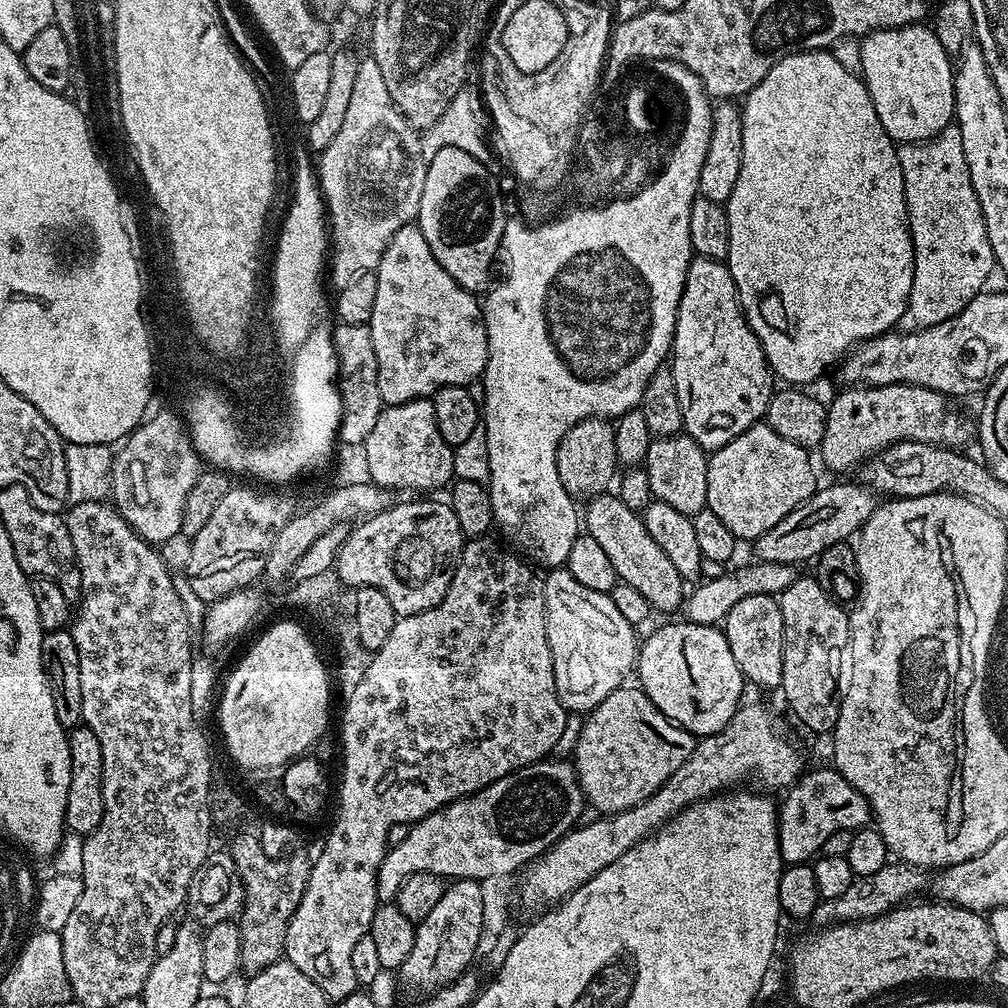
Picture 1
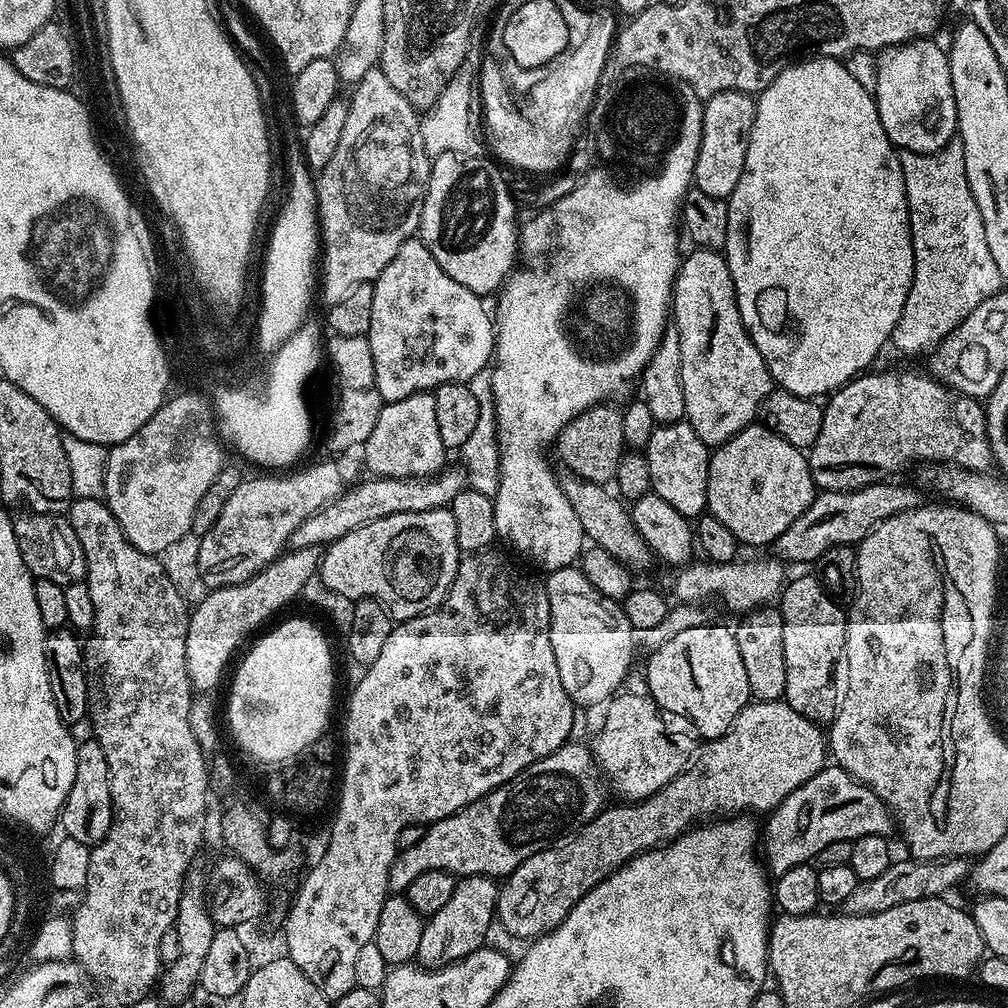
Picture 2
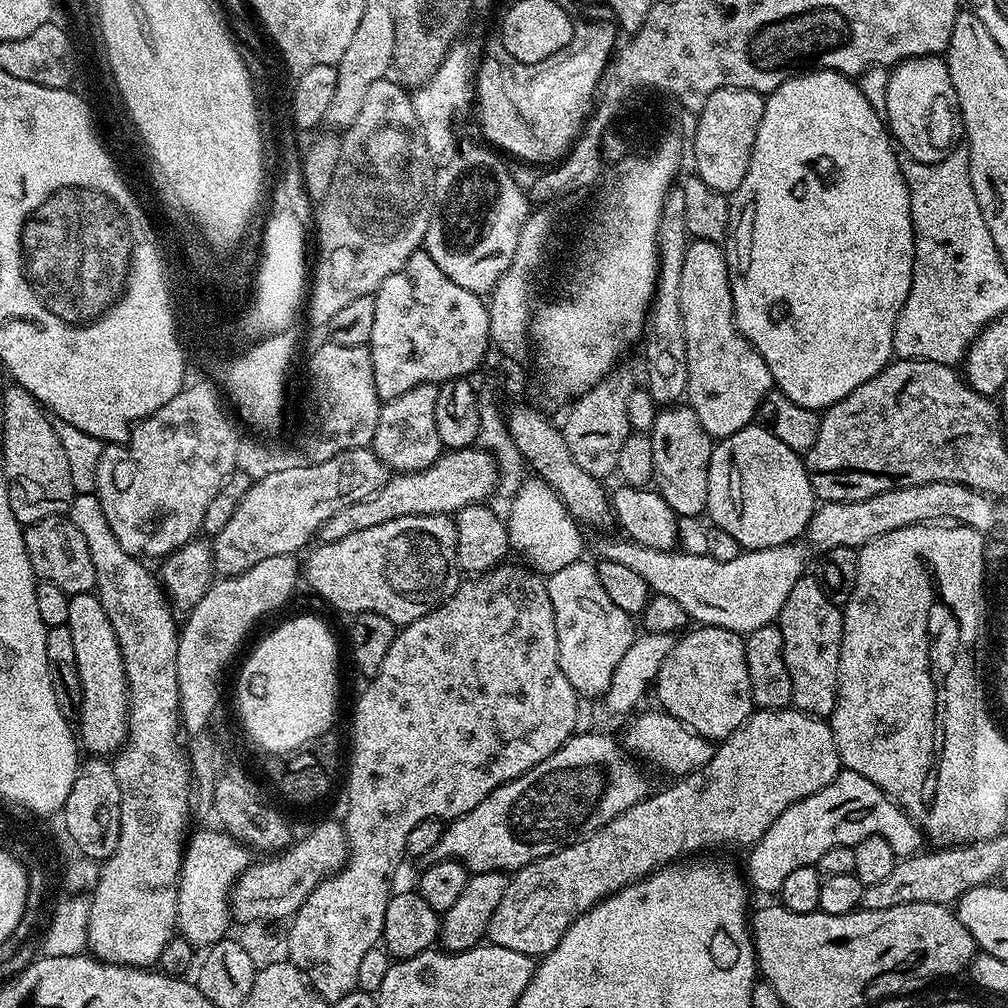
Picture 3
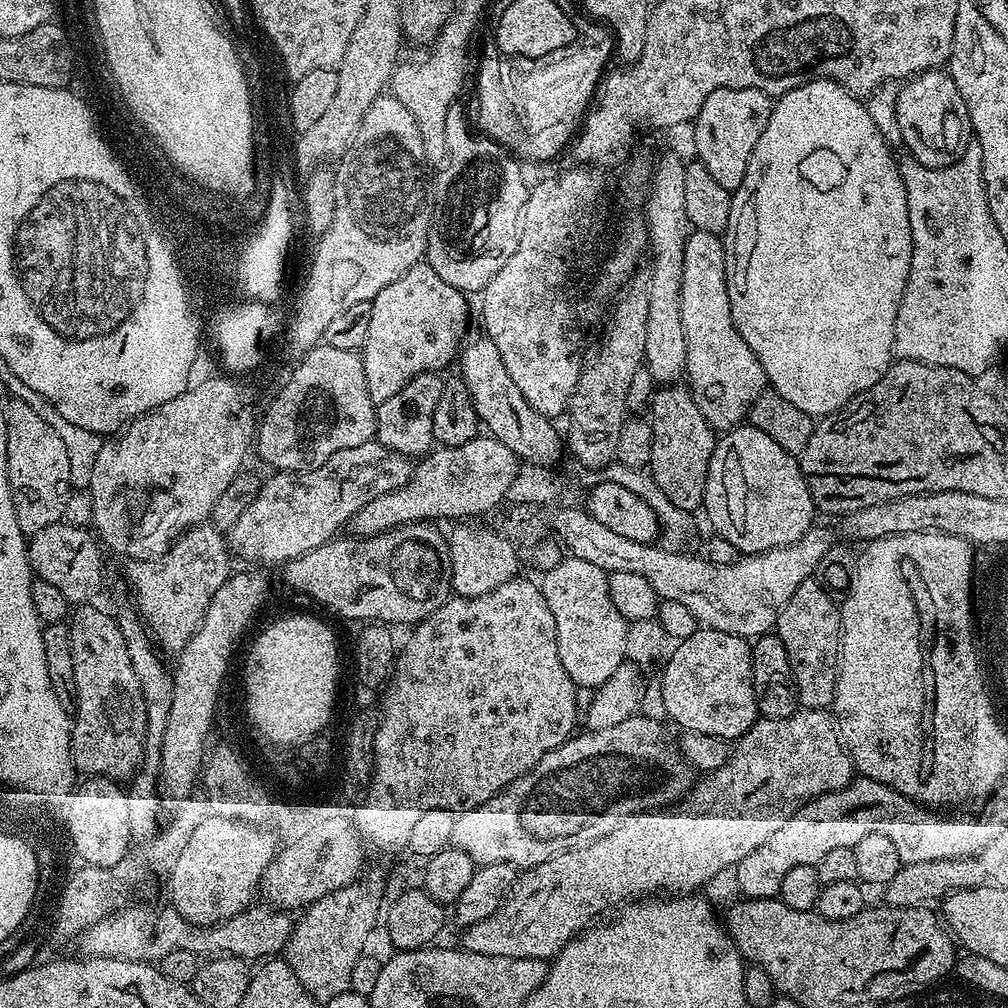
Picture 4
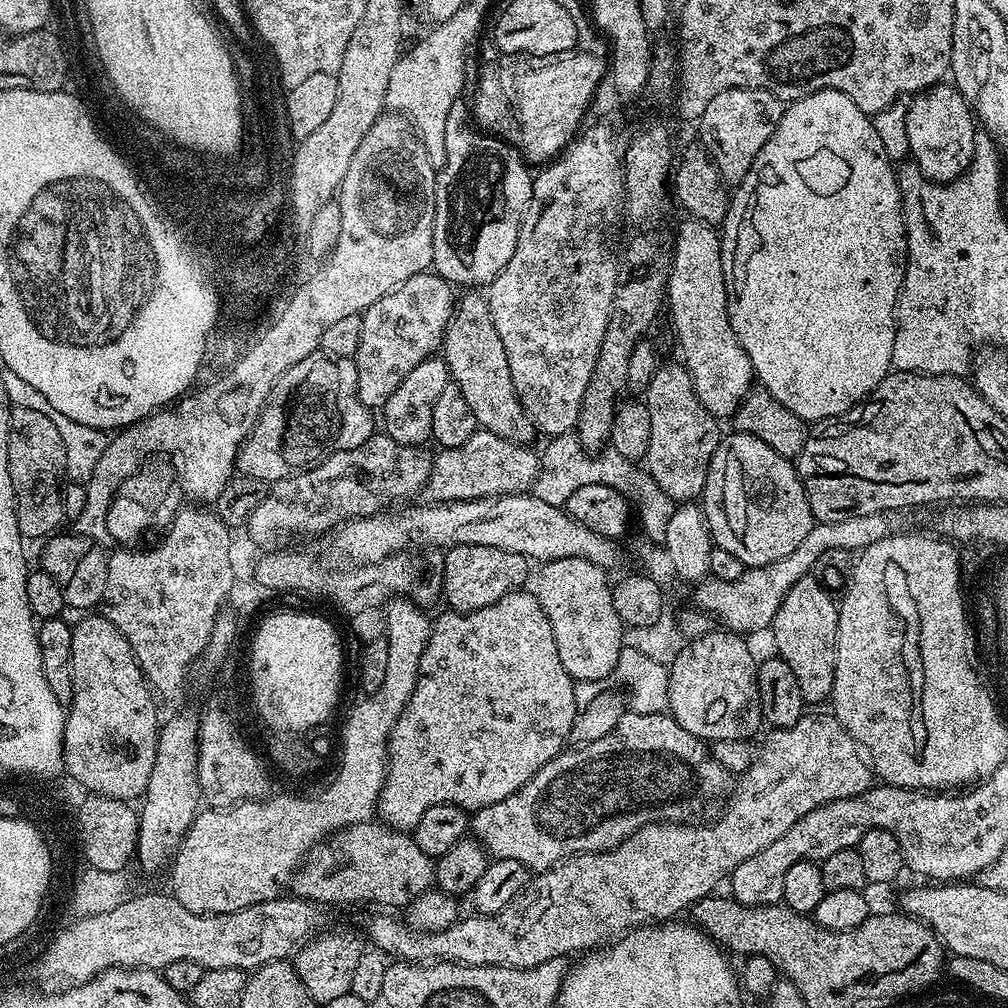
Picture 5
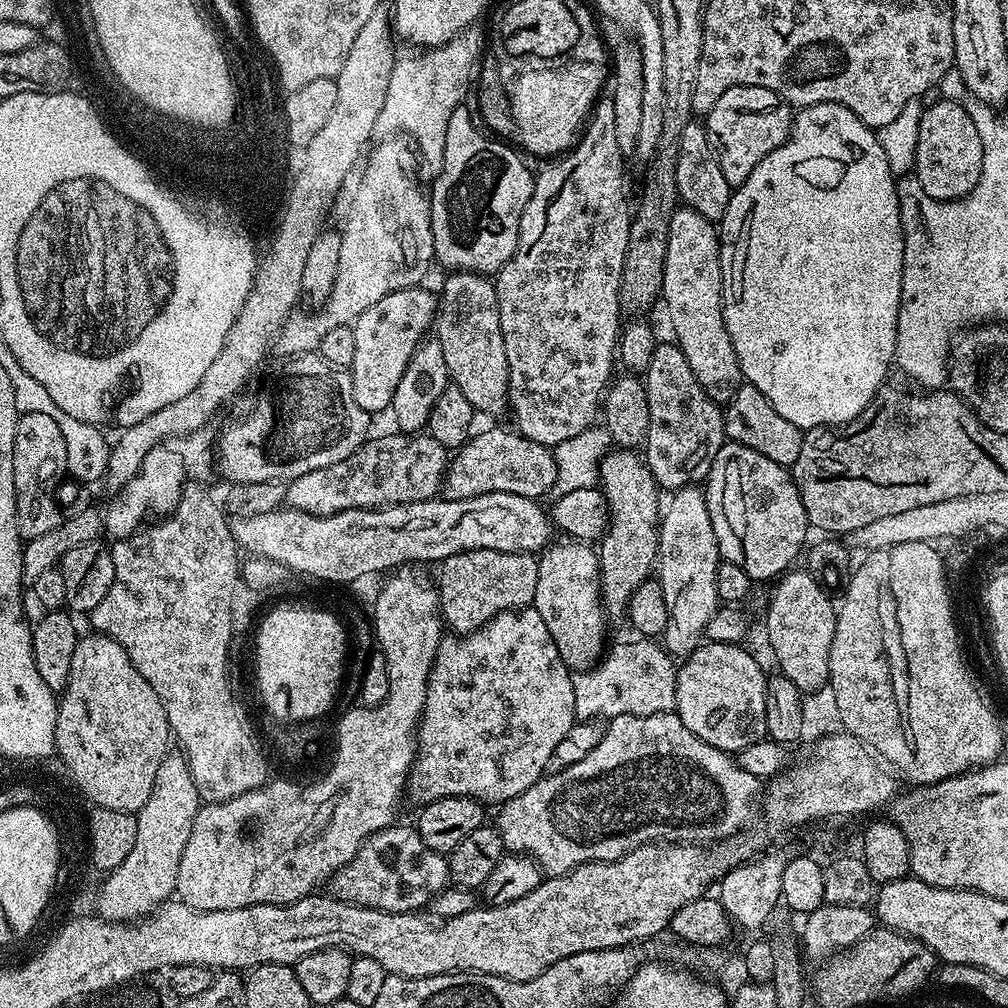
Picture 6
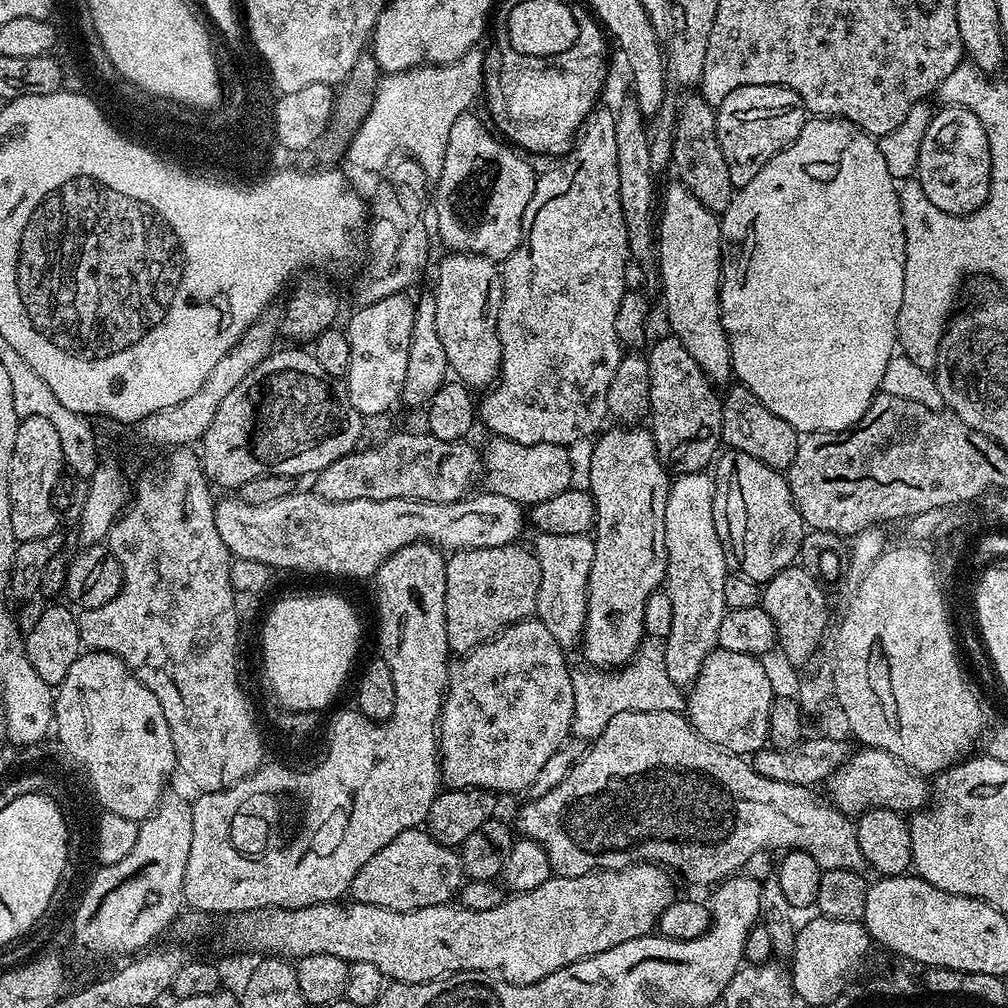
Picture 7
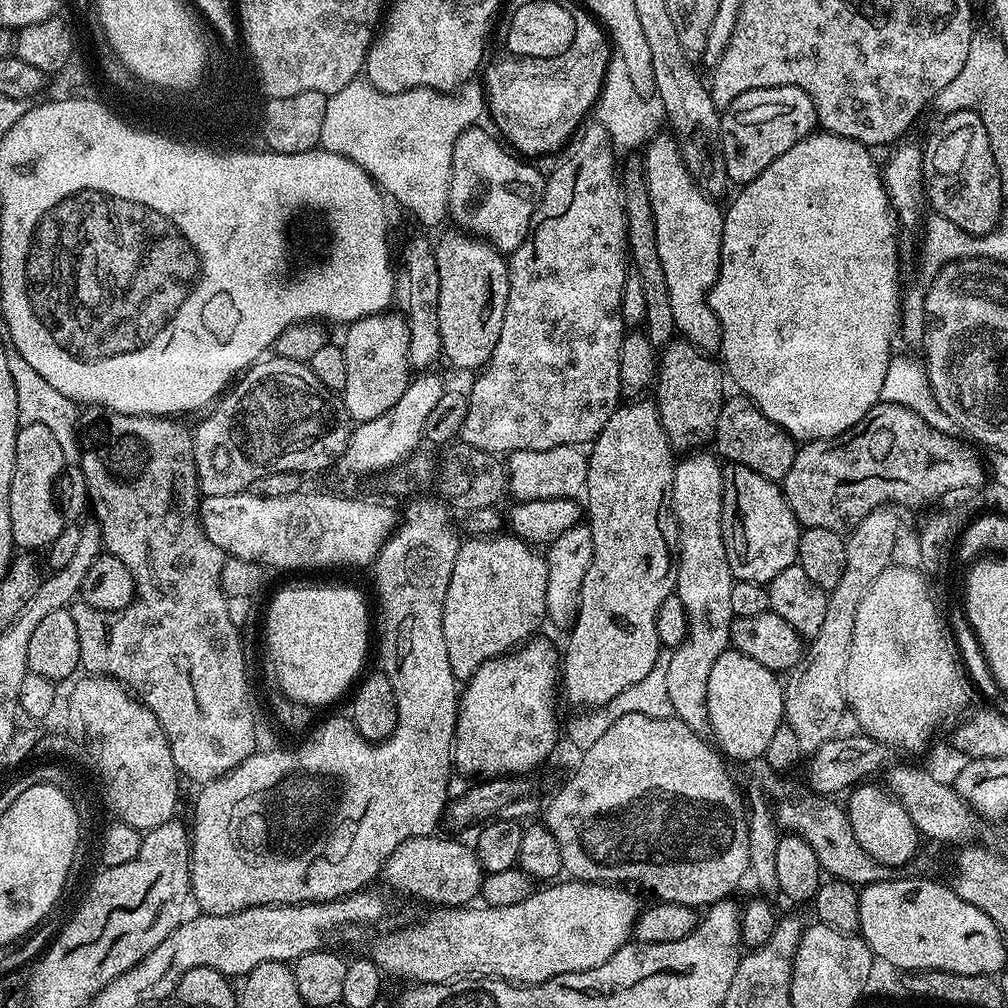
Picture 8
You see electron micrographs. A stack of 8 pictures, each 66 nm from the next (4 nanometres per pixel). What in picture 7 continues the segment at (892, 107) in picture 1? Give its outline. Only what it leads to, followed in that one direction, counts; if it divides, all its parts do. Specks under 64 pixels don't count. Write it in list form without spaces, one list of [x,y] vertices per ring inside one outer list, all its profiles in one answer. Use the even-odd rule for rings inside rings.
[[[944,106],[933,115],[918,150],[915,179],[920,181],[926,198],[951,216],[968,216],[984,205],[992,185],[992,155],[986,130],[982,130],[975,114],[965,108]]]

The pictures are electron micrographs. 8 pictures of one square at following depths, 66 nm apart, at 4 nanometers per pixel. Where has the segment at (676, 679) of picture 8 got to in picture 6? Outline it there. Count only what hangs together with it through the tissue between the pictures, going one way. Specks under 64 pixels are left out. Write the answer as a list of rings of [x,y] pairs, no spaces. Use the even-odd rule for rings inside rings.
[[[703,487],[677,488],[671,493],[672,501],[667,501],[660,517],[660,550],[658,553],[658,579],[662,594],[666,598],[666,630],[662,637],[664,651],[673,658],[688,656],[699,648],[705,639],[708,623],[721,603],[716,579],[722,559],[718,538],[714,538],[714,526],[710,522],[710,510],[704,497]]]

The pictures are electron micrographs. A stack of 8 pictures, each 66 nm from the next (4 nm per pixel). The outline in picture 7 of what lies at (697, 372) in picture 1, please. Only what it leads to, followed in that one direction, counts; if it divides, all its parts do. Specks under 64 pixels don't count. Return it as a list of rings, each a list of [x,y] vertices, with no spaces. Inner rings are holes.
[[[672,182],[668,189],[663,189],[662,199],[658,204],[658,277],[660,288],[664,291],[664,308],[668,311],[668,324],[671,335],[677,336],[690,350],[694,362],[703,370],[713,385],[727,385],[733,379],[730,346],[726,330],[720,317],[720,216],[706,210],[690,190],[679,182]]]

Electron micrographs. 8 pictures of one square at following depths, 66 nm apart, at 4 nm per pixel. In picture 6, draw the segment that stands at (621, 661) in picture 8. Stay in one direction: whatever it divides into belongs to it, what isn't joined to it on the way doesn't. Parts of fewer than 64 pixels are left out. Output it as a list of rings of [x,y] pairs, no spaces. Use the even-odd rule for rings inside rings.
[[[616,448],[608,451],[598,465],[598,484],[608,503],[608,531],[598,544],[600,595],[609,617],[623,617],[634,590],[653,575],[658,564],[662,492],[639,451]]]

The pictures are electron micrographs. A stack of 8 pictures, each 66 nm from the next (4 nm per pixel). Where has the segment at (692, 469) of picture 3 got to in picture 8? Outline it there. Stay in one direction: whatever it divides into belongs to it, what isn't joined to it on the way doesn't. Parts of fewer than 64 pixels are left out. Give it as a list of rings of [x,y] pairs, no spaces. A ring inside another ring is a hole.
[[[673,338],[668,341],[667,344],[663,345],[662,351],[658,356],[658,367],[656,370],[656,378],[654,381],[654,393],[656,392],[656,396],[654,395],[654,403],[656,405],[656,409],[658,410],[658,414],[660,415],[660,421],[662,422],[662,430],[666,430],[666,434],[668,435],[668,440],[675,446],[677,449],[680,448],[688,448],[684,450],[700,450],[703,444],[711,445],[716,438],[716,427],[718,426],[718,414],[722,410],[722,406],[724,405],[726,399],[726,391],[724,392],[724,380],[726,384],[726,376],[722,371],[721,365],[719,363],[716,364],[711,355],[705,354],[700,351],[700,349],[695,348],[689,340],[685,340],[683,338]]]

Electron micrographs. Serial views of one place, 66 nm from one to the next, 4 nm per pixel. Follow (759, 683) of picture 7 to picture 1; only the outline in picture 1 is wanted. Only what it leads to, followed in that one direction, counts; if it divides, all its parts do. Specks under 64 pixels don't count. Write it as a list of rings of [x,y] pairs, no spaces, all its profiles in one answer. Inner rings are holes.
[[[681,623],[664,624],[645,640],[643,637],[634,672],[640,675],[639,687],[666,719],[697,738],[713,736],[728,725],[740,707],[746,681],[719,627]]]

